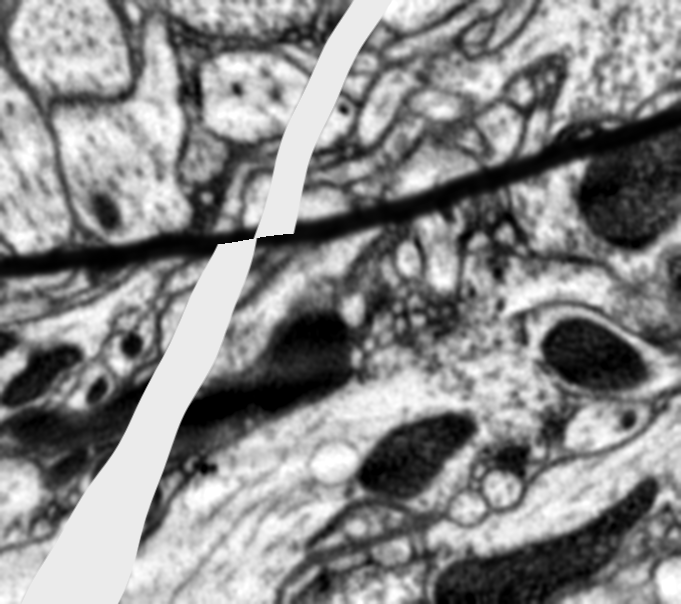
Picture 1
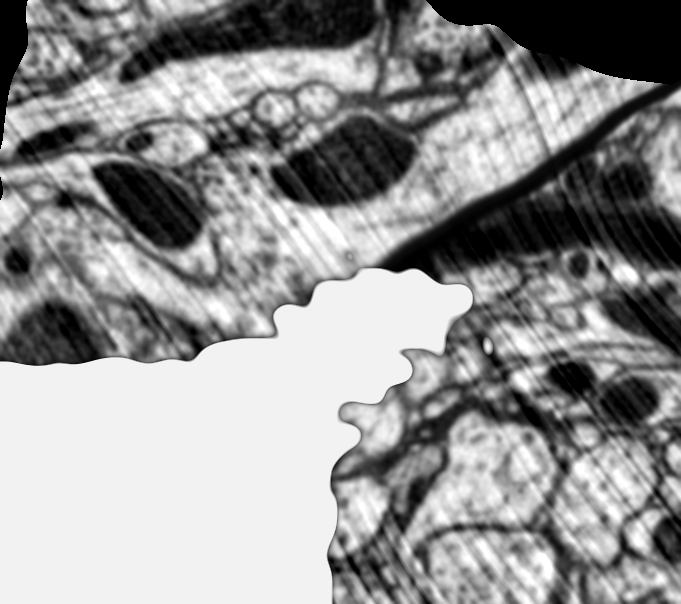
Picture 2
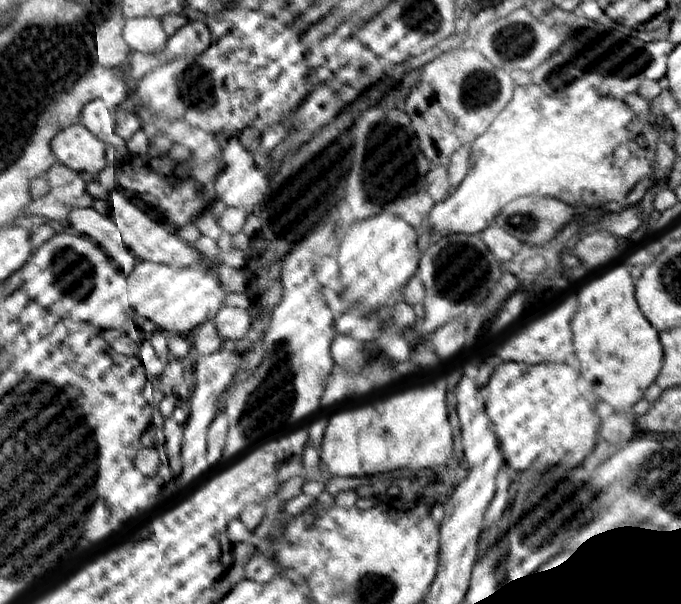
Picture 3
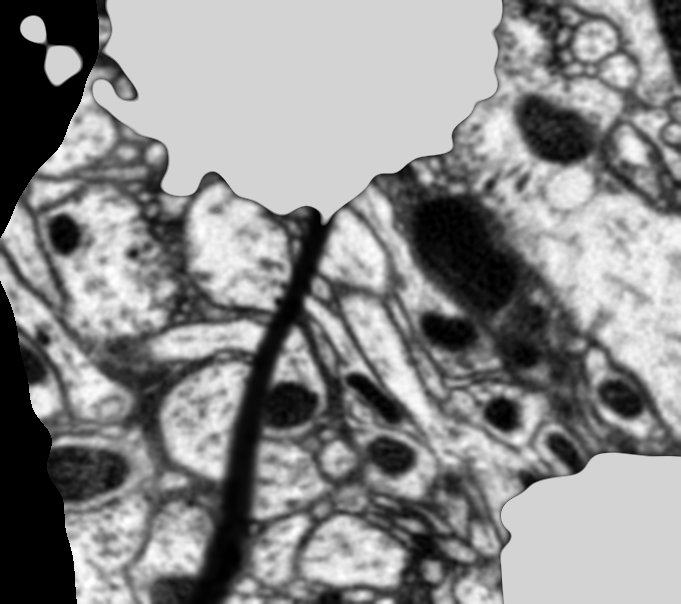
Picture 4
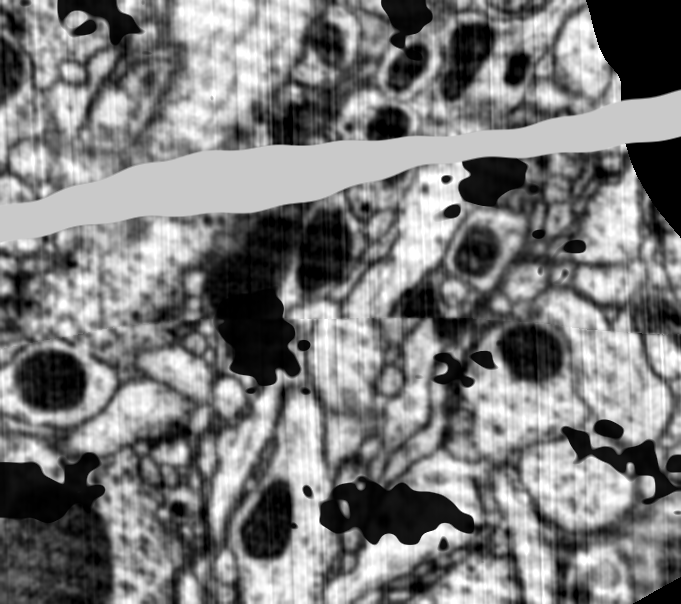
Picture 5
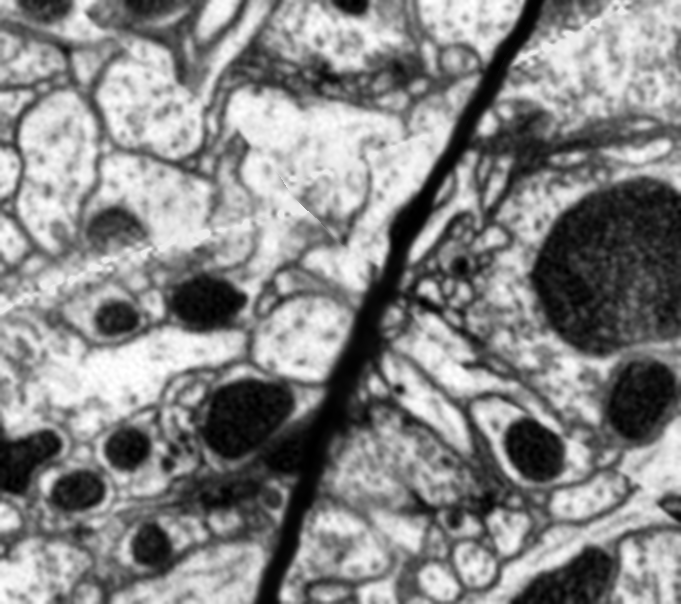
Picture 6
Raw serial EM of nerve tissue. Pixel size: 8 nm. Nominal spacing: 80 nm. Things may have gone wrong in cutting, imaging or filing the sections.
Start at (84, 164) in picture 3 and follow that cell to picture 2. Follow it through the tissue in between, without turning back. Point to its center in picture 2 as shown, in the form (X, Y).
(276, 108)

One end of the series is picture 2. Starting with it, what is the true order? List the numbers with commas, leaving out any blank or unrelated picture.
2, 1, 4, 5, 6, 3

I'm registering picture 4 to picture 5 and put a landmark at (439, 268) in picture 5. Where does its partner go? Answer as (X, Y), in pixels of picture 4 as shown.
(390, 415)

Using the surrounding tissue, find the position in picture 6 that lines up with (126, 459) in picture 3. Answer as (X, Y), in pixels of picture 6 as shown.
(513, 246)

